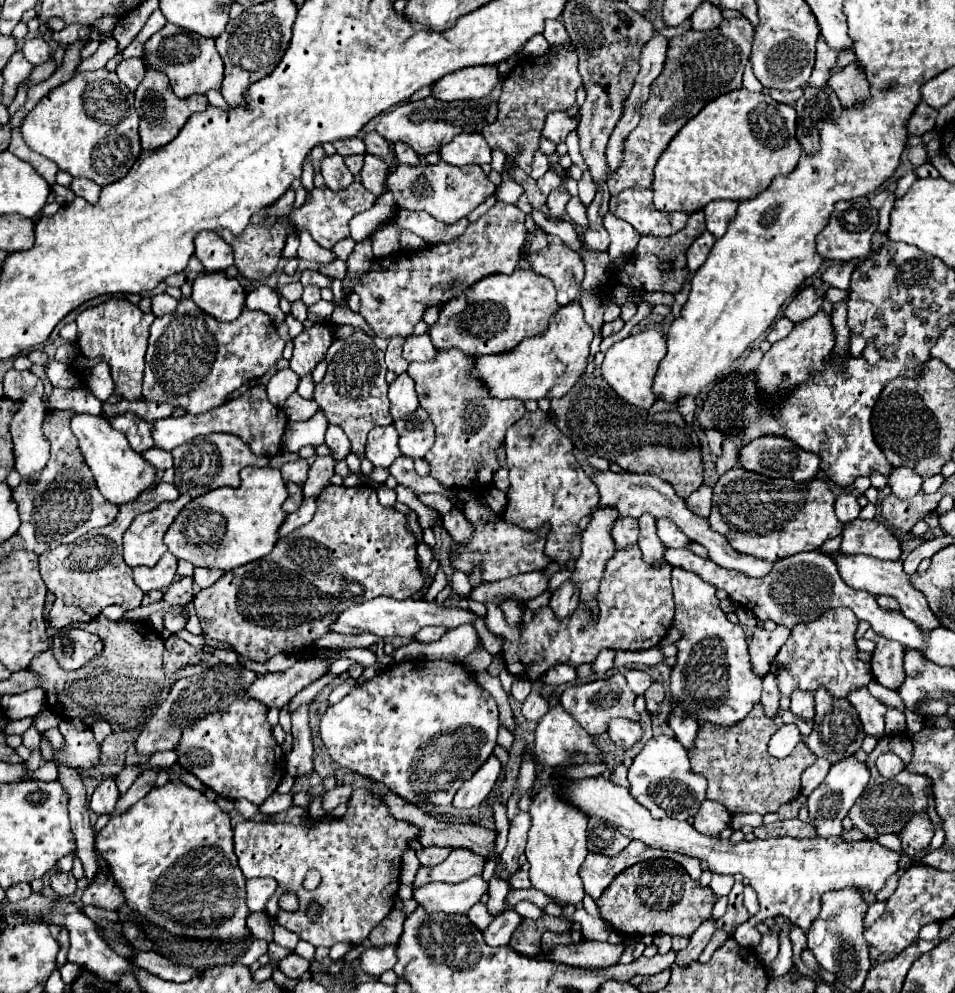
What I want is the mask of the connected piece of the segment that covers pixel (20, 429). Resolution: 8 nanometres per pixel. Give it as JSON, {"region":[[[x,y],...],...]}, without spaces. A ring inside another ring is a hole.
{"region":[[[8,370],[4,376],[4,398],[16,400],[20,408],[14,412],[10,420],[10,434],[14,440],[14,460],[16,460],[16,470],[22,476],[28,476],[32,472],[38,472],[46,466],[48,462],[48,440],[42,436],[42,420],[46,416],[46,406],[42,402],[44,396],[44,384],[38,376],[34,376],[30,370],[18,372],[18,370]]]}

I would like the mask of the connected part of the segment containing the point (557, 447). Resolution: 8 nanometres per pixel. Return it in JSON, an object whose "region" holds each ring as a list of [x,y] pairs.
{"region":[[[542,410],[526,412],[522,420],[508,428],[506,462],[510,488],[506,492],[508,508],[502,518],[526,530],[536,530],[548,522],[552,530],[546,540],[546,554],[562,566],[570,560],[570,556],[580,556],[578,522],[600,502],[600,494],[592,478],[586,476],[576,462],[572,442],[556,428],[550,414]]]}

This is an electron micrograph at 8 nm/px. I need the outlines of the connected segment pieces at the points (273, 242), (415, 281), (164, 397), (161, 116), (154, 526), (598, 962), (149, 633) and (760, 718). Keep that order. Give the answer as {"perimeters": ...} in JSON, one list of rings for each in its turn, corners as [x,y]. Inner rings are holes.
{"perimeters":[[[[290,188],[288,192],[284,192],[284,196],[280,196],[280,200],[276,200],[276,204],[270,204],[268,208],[262,208],[260,212],[252,214],[252,220],[248,224],[248,228],[244,228],[244,232],[240,234],[232,234],[224,228],[216,228],[216,234],[220,234],[234,250],[234,264],[238,266],[240,274],[244,278],[250,278],[252,282],[260,282],[266,280],[278,266],[280,256],[282,256],[282,248],[286,242],[286,226],[288,226],[288,214],[294,206],[294,190]]],[[[498,202],[480,220],[468,224],[458,240],[374,260],[370,270],[352,288],[360,296],[360,314],[380,338],[410,336],[428,308],[440,308],[448,300],[462,296],[484,276],[514,272],[520,260],[520,248],[528,236],[524,216],[516,206]]],[[[182,298],[174,314],[160,316],[150,326],[142,396],[152,402],[174,402],[174,406],[180,406],[190,414],[202,414],[224,404],[228,394],[238,390],[250,378],[264,376],[276,364],[276,360],[282,358],[282,350],[284,340],[278,336],[268,314],[244,306],[242,314],[234,322],[220,322],[202,312],[190,298]]],[[[146,64],[144,80],[138,84],[134,96],[136,96],[136,112],[140,116],[140,140],[142,140],[144,150],[154,150],[154,148],[160,148],[160,146],[172,142],[174,136],[182,130],[186,120],[194,112],[202,112],[204,108],[208,108],[206,96],[190,96],[190,98],[184,98],[184,100],[178,98],[172,92],[164,72],[154,70],[150,64]]],[[[182,494],[174,502],[162,502],[156,510],[136,516],[130,528],[124,532],[124,562],[132,568],[154,566],[168,550],[162,542],[164,532],[188,502],[190,496]]],[[[582,940],[580,944],[572,946],[556,946],[552,950],[552,960],[562,962],[568,966],[580,968],[606,968],[618,964],[624,952],[624,944],[608,944],[608,942],[590,942]]],[[[100,616],[96,622],[77,622],[73,625],[74,628],[81,626],[100,636],[100,640],[104,642],[102,652],[96,654],[88,664],[78,670],[64,670],[54,658],[53,651],[48,650],[42,656],[34,658],[28,666],[28,670],[40,676],[38,686],[46,694],[46,708],[58,718],[82,718],[84,722],[88,722],[88,726],[92,726],[96,720],[106,720],[112,724],[114,732],[124,732],[138,726],[164,686],[164,642],[160,634],[150,624],[144,626],[142,622],[128,620],[112,622],[106,616]],[[86,678],[90,680],[90,684],[94,682],[92,688],[84,686]],[[78,680],[82,680],[82,684],[76,684]]],[[[756,704],[752,712],[740,724],[732,728],[712,728],[712,724],[700,724],[700,732],[692,748],[688,750],[692,772],[706,776],[708,780],[708,800],[716,800],[728,808],[728,812],[776,812],[782,804],[794,800],[800,794],[800,776],[814,764],[816,756],[800,742],[790,756],[778,760],[768,754],[770,736],[784,724],[798,724],[800,734],[808,736],[812,730],[812,720],[800,720],[800,716],[790,710],[778,710],[776,716],[768,718],[762,704]]]]}

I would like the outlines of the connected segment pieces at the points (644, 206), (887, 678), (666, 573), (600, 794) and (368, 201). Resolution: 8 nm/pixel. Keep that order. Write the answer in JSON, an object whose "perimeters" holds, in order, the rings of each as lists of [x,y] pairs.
{"perimeters":[[[[628,188],[610,198],[610,212],[632,224],[642,236],[672,236],[686,224],[684,212],[658,212],[652,201],[650,188]]],[[[866,630],[864,638],[874,640],[876,652],[872,654],[870,668],[874,672],[874,680],[884,688],[898,690],[904,684],[904,648],[892,640],[880,638],[876,632]]],[[[634,544],[632,548],[616,550],[614,556],[608,560],[604,576],[600,580],[596,604],[598,604],[598,616],[594,622],[588,604],[580,604],[578,610],[566,620],[556,618],[550,606],[542,606],[536,610],[532,622],[520,628],[520,624],[508,626],[500,606],[494,602],[486,602],[488,614],[484,622],[492,634],[504,640],[502,658],[506,660],[506,670],[510,670],[512,676],[530,682],[540,680],[556,664],[568,664],[568,666],[590,664],[604,648],[610,650],[654,648],[668,634],[674,616],[670,566],[646,564],[638,544]]],[[[584,778],[584,780],[568,780],[564,786],[564,798],[590,816],[600,816],[608,822],[620,826],[620,832],[630,840],[642,840],[648,846],[680,852],[694,856],[706,862],[708,870],[714,874],[742,874],[750,880],[750,886],[758,894],[760,912],[740,925],[733,934],[736,941],[745,948],[755,948],[762,935],[756,935],[756,926],[776,918],[786,916],[796,926],[808,930],[812,920],[820,912],[820,896],[828,890],[842,888],[858,888],[862,892],[876,894],[890,874],[898,870],[898,862],[902,852],[888,850],[874,840],[844,840],[838,838],[768,838],[768,840],[752,840],[732,844],[730,840],[720,840],[712,836],[704,836],[694,830],[688,822],[672,820],[672,818],[652,818],[650,812],[638,804],[628,788],[614,784],[604,778]]],[[[352,182],[348,188],[344,188],[344,190],[340,190],[340,192],[332,192],[330,188],[314,188],[314,190],[306,196],[306,202],[304,202],[300,208],[292,210],[292,212],[294,212],[294,214],[292,214],[292,218],[294,218],[292,224],[294,224],[296,232],[308,230],[310,236],[312,236],[322,248],[332,248],[338,240],[350,236],[348,222],[350,222],[356,214],[360,214],[360,212],[372,208],[374,202],[376,202],[376,196],[372,196],[372,192],[368,192],[360,182]]]]}

